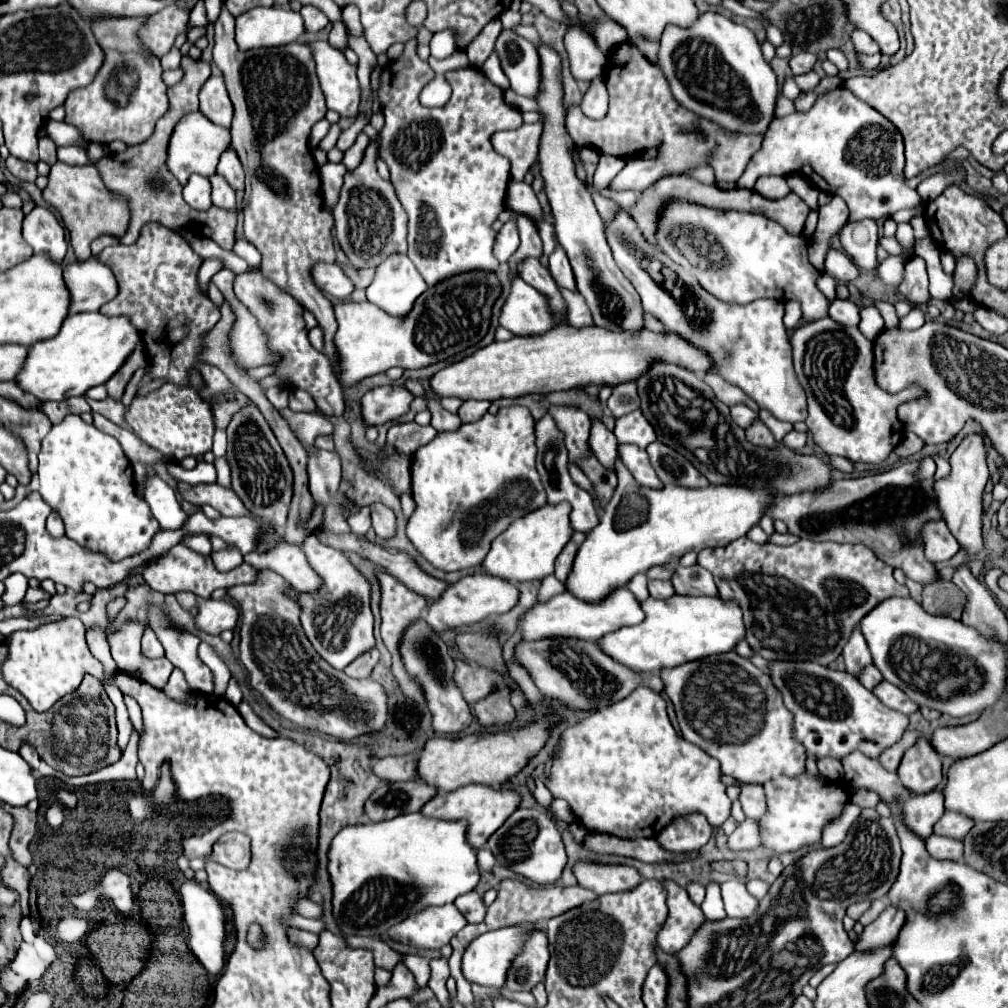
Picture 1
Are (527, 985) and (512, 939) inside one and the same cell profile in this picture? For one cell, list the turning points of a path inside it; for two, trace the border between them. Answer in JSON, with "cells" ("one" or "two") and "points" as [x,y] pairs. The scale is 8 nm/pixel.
{"cells":"two","points":[[504,987],[509,967],[512,965],[513,959],[521,952],[528,932],[530,930],[542,929],[544,926]]}

